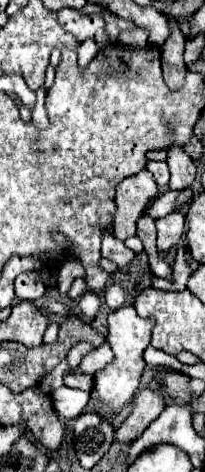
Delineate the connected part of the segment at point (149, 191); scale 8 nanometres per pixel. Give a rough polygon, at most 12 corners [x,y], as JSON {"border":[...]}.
{"border":[[141,170],[117,184],[113,232],[135,234],[135,222],[157,196],[153,174]]}

